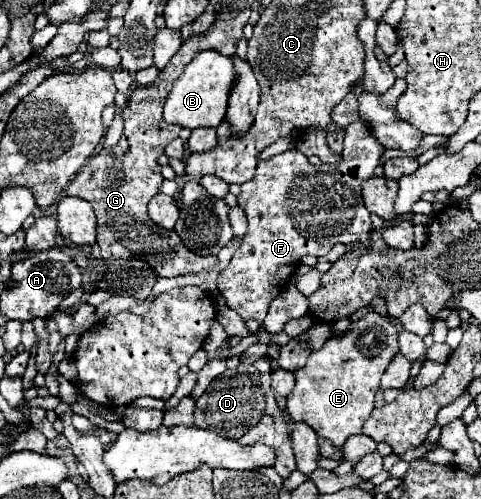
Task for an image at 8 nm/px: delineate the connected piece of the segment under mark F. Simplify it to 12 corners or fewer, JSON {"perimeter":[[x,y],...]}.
{"perimeter":[[348,125],[340,163],[292,149],[242,183],[248,231],[216,283],[244,321],[304,255],[372,249],[362,183],[384,149]]}

